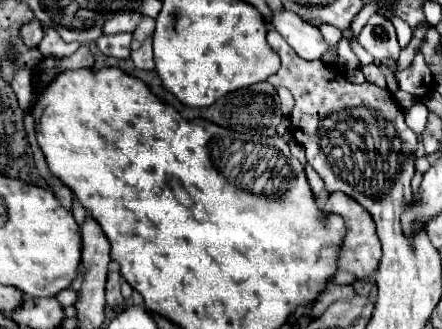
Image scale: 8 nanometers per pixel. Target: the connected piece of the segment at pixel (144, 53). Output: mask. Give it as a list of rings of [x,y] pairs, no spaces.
[[[151,38],[145,40],[145,44],[131,54],[131,60],[135,62],[137,68],[143,68],[143,70],[153,70],[155,68],[155,60],[153,60],[153,52],[151,52]]]

